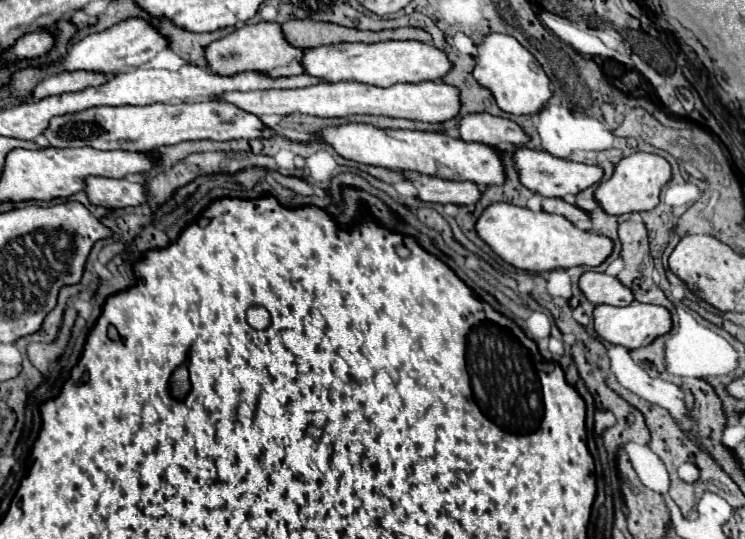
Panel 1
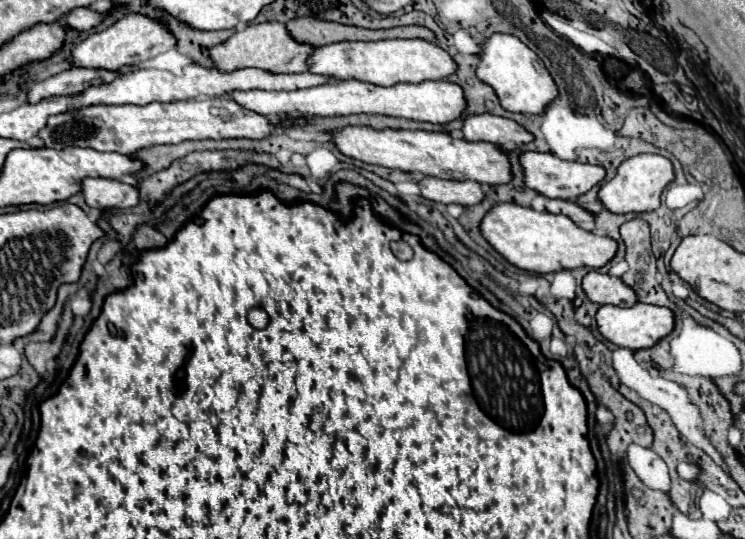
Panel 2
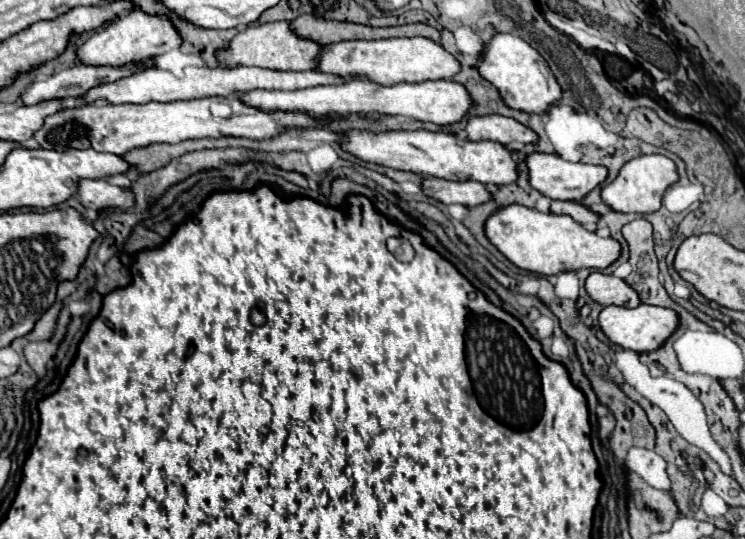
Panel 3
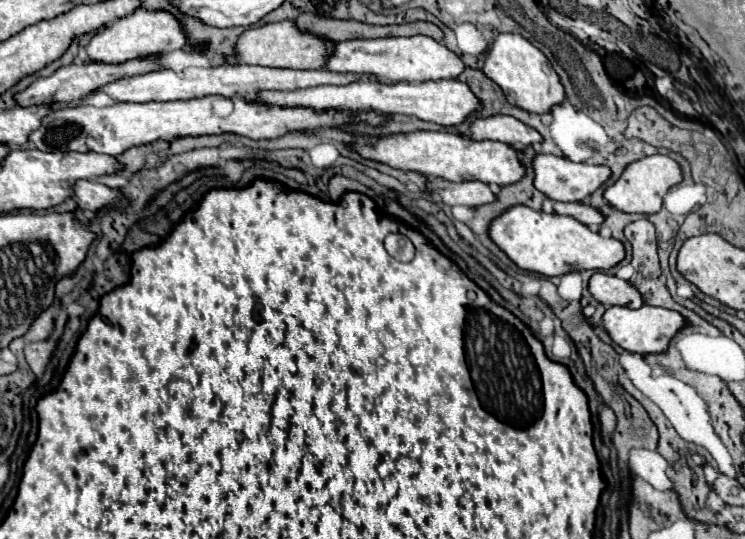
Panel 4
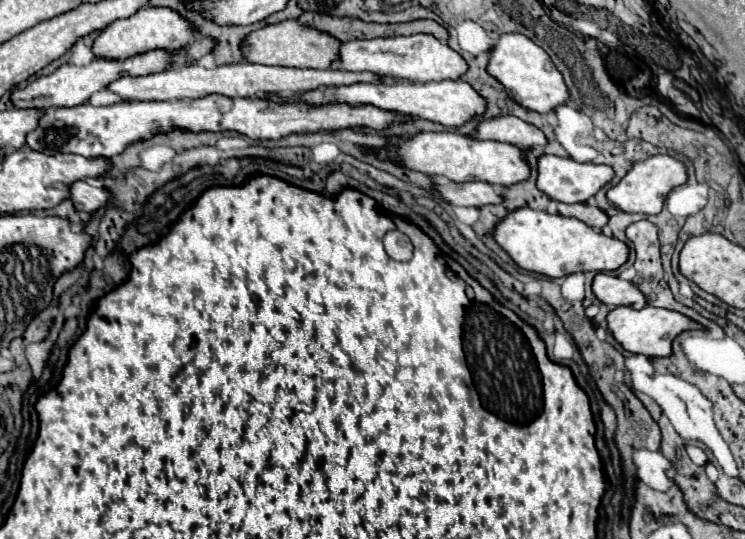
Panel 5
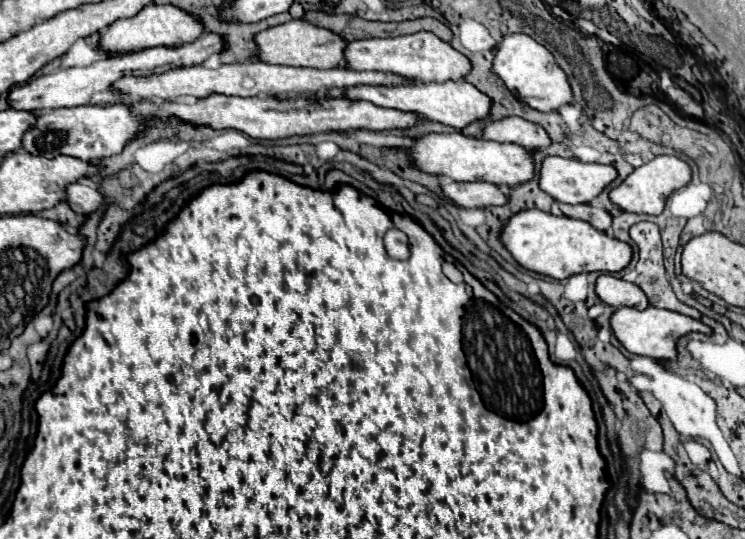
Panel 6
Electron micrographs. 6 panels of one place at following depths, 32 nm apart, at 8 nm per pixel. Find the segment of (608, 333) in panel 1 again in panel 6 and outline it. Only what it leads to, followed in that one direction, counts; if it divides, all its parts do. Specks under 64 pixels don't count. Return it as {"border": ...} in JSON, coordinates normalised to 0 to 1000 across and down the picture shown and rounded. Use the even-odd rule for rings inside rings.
{"border":[[[835,568],[830,571],[821,586],[819,586],[819,609],[824,616],[824,623],[830,627],[830,635],[846,653],[846,657],[856,657],[856,660],[870,660],[878,668],[902,668],[902,660],[907,660],[907,631],[923,616],[942,616],[950,620],[953,609],[926,586],[902,579],[902,575],[889,575],[889,571],[878,571],[870,568],[867,575],[854,575],[854,571],[843,571]]]}

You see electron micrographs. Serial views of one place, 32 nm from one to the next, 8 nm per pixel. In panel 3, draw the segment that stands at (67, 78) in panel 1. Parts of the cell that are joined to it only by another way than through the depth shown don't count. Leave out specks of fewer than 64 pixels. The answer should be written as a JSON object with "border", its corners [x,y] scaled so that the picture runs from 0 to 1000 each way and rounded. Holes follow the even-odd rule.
{"border":[[[102,119],[62,148],[46,152],[30,174],[30,186],[38,197],[51,193],[56,186],[67,186],[67,182],[102,186],[102,182],[110,182],[113,171],[118,171],[118,163],[153,152],[169,137],[177,137],[180,130],[185,130],[185,119],[172,119],[172,126],[161,126],[161,134],[156,134],[156,126],[113,126],[113,119]]]}

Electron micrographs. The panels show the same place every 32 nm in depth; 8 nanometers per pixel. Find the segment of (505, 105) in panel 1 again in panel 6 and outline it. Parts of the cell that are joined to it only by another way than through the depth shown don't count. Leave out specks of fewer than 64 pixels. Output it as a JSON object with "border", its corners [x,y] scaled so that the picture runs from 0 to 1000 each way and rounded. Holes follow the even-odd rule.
{"border":[[[682,63],[668,78],[663,93],[660,134],[698,189],[722,208],[749,204],[768,186],[768,163],[760,148],[760,137],[744,115],[744,104],[706,63]]]}

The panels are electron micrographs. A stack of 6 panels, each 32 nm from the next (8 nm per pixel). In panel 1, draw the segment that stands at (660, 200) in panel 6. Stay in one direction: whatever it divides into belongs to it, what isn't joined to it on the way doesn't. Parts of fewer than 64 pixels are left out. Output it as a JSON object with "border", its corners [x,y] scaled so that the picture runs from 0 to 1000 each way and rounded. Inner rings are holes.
{"border":[[[851,282],[827,304],[824,323],[816,334],[808,334],[803,341],[803,349],[797,353],[797,371],[805,378],[805,386],[813,397],[821,401],[875,390],[883,378],[883,360],[889,345],[899,334],[899,327],[902,327],[899,304],[889,289],[870,286],[870,282]]]}

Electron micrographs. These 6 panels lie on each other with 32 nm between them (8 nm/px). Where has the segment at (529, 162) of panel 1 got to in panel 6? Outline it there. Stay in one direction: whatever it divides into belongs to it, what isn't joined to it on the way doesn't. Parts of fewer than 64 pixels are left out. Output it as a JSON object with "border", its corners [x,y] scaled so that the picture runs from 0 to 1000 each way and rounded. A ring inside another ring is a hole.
{"border":[[[733,289],[728,297],[728,312],[725,312],[725,338],[722,345],[741,364],[746,375],[757,375],[757,378],[787,378],[795,367],[800,367],[824,330],[827,330],[827,315],[821,308],[811,308],[811,304],[784,304],[768,293],[752,293],[752,289]]]}

